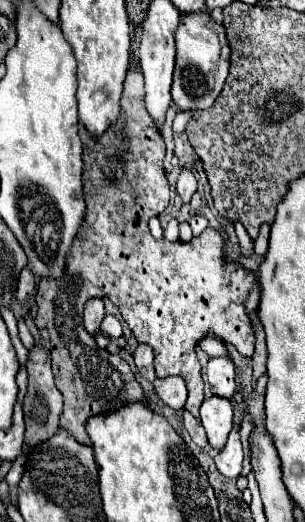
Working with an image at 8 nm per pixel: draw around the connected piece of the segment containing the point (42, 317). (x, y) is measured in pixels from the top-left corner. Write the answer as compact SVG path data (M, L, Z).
M128 68L126 72L126 80L124 80L124 92L122 92L122 98L120 98L120 116L114 124L110 124L110 128L100 134L100 136L92 136L82 124L80 124L80 138L82 138L82 144L84 144L84 152L82 152L82 160L84 160L84 172L82 172L82 186L84 186L84 200L86 200L86 216L84 216L84 222L82 222L82 228L78 230L68 254L66 254L66 270L64 270L64 276L62 278L46 278L42 276L40 282L38 282L38 292L36 292L36 302L38 302L38 316L36 316L36 326L38 328L46 328L48 334L50 334L50 352L52 352L52 368L54 368L54 380L56 380L56 386L58 390L62 392L64 396L64 412L60 416L60 426L66 428L80 444L90 444L90 438L86 436L86 420L90 414L98 414L98 412L110 412L110 410L116 410L120 408L122 404L126 402L132 402L132 400L138 400L138 402L144 402L144 392L142 392L142 386L136 382L130 366L116 354L108 354L104 348L98 348L96 346L96 340L90 338L90 334L84 330L83 324L83 310L86 300L91 298L108 298L119 309L120 314L124 316L124 320L128 322L132 334L136 336L138 342L146 342L152 346L154 350L154 370L158 378L165 378L167 376L180 376L186 380L186 386L188 386L188 402L186 402L186 410L194 416L199 418L200 404L204 400L204 382L202 382L201 366L196 358L196 344L198 340L208 334L209 331L219 332L219 338L223 342L236 346L236 350L242 354L242 356L252 356L254 354L254 332L252 332L252 324L248 320L248 314L246 314L246 308L244 308L244 298L248 296L250 288L254 286L254 280L256 276L246 272L238 262L224 262L222 258L222 236L218 230L214 228L206 228L198 238L190 240L190 242L164 242L164 240L156 240L150 230L148 230L148 218L150 216L158 216L158 212L162 212L162 208L166 208L166 204L170 201L170 184L166 180L166 172L164 172L164 166L162 166L162 160L164 160L164 140L158 132L158 128L154 128L154 122L150 120L150 114L146 112L146 106L144 106L144 80L142 80L142 74L136 70L136 68Z

